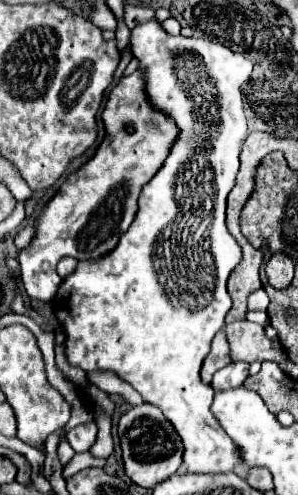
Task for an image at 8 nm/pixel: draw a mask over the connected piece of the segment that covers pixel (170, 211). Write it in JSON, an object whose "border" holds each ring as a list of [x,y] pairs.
{"border":[[[148,20],[138,24],[132,34],[130,34],[130,52],[132,56],[138,60],[138,70],[144,72],[144,94],[148,104],[164,114],[166,118],[170,118],[176,128],[178,128],[178,136],[170,148],[170,154],[166,156],[162,168],[156,172],[156,176],[142,188],[140,196],[138,196],[138,212],[134,216],[134,222],[130,224],[130,228],[120,236],[118,246],[104,254],[102,258],[96,260],[82,260],[78,262],[76,270],[62,280],[56,296],[50,300],[52,310],[56,320],[60,322],[66,340],[64,340],[64,354],[70,366],[78,366],[86,372],[98,372],[98,370],[110,370],[114,372],[118,378],[122,378],[124,382],[128,382],[134,390],[140,392],[140,396],[144,398],[144,402],[156,406],[162,410],[162,414],[170,420],[170,424],[174,426],[174,430],[178,432],[178,436],[182,438],[184,444],[184,468],[188,472],[194,474],[220,474],[220,472],[234,472],[240,464],[242,464],[242,452],[238,450],[238,446],[234,444],[234,440],[218,426],[218,422],[214,420],[214,416],[210,416],[210,404],[214,398],[214,390],[210,386],[206,386],[200,380],[200,366],[202,360],[206,358],[206,352],[210,352],[210,342],[214,338],[214,334],[224,326],[224,316],[230,310],[230,296],[226,292],[226,280],[230,276],[230,272],[234,270],[234,266],[240,262],[242,252],[236,244],[236,240],[230,236],[230,232],[226,230],[226,196],[234,186],[234,178],[238,172],[238,156],[240,156],[240,146],[242,140],[248,136],[248,128],[246,128],[246,118],[244,118],[244,108],[242,108],[242,84],[248,82],[250,74],[252,74],[252,62],[246,60],[240,52],[234,52],[230,48],[226,48],[224,44],[216,42],[216,40],[206,40],[206,38],[184,38],[184,36],[170,36],[162,30],[160,22],[156,20]]]}

